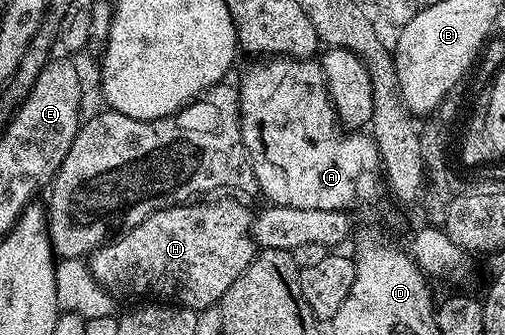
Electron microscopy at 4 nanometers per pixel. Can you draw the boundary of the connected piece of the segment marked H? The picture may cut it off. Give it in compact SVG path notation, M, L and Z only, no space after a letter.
M213 198L208 202L179 202L174 208L153 212L139 226L100 245L87 260L94 282L116 298L164 298L166 301L176 302L182 308L194 310L220 305L231 282L235 282L235 278L239 278L239 274L247 270L259 249L253 242L254 209L249 209L241 198L217 199L221 198Z

